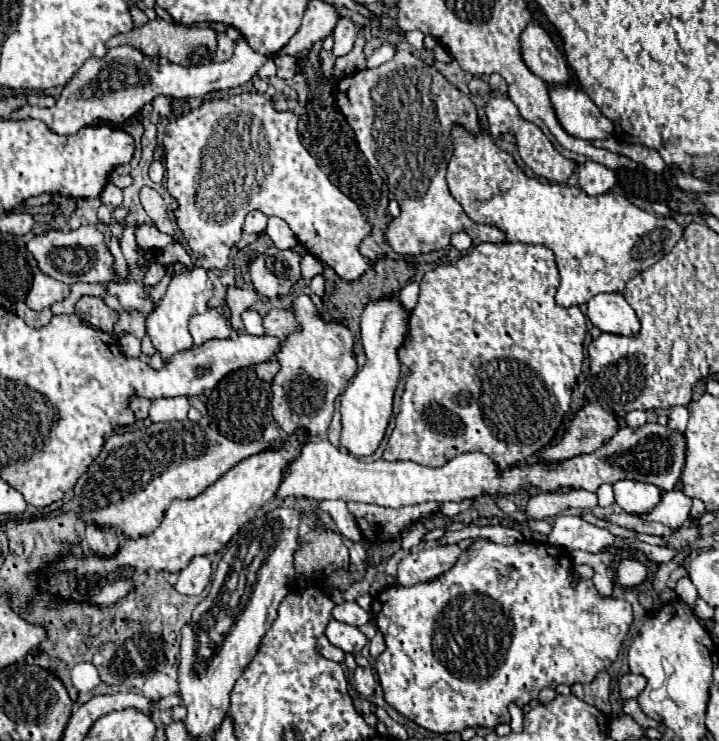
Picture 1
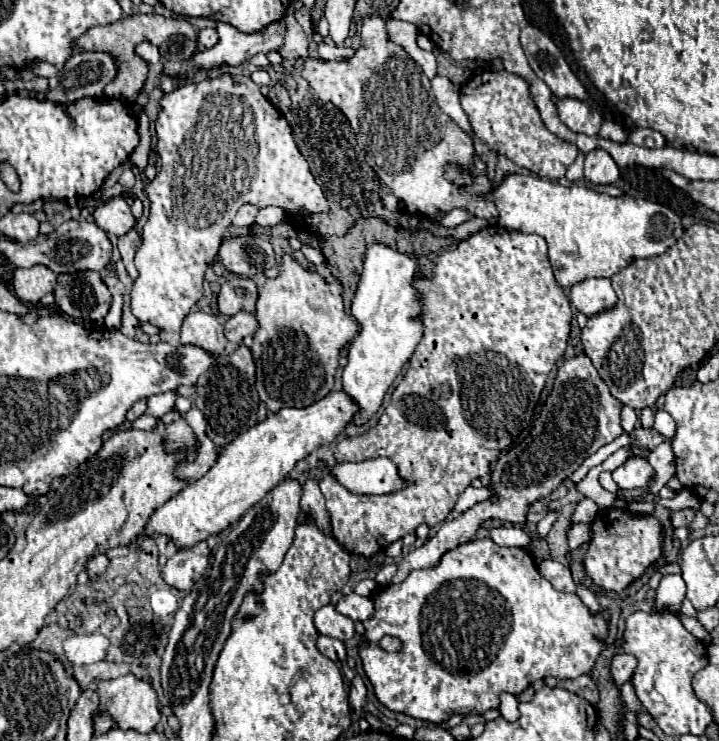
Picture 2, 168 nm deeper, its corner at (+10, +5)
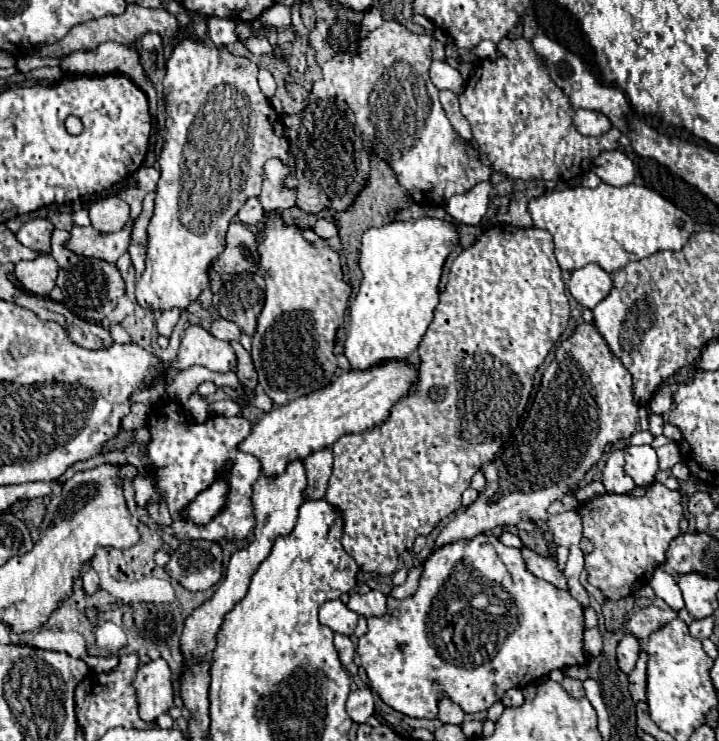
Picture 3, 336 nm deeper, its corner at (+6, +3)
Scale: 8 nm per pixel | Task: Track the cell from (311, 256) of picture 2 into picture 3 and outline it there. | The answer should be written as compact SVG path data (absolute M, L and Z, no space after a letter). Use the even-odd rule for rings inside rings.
M318 219L318 223L314 225L314 231L322 239L330 239L330 237L336 237L338 235L336 225L332 221L328 221L328 219Z

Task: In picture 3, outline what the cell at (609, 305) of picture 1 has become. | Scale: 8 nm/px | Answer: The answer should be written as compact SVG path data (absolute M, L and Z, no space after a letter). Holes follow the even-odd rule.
M590 263L590 265L586 265L586 267L572 273L568 289L570 287L572 287L572 297L584 309L594 309L602 299L608 297L610 289L614 285L612 285L610 275L602 267Z

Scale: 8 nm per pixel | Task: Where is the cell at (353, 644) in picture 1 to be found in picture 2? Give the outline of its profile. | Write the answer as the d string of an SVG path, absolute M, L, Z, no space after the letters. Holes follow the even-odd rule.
M324 605L314 613L314 625L322 635L336 637L340 641L354 637L354 621L336 611L334 605Z

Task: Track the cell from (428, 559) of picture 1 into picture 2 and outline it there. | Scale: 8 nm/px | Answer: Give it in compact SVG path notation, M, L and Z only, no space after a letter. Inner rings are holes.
M574 355L572 359L566 359L564 365L558 367L552 391L548 393L536 421L532 423L530 433L520 443L502 451L496 459L494 471L490 475L490 489L494 491L494 497L476 503L458 519L446 521L438 533L420 549L406 553L398 563L398 573L394 575L392 583L402 583L414 569L436 565L446 551L474 539L478 527L488 519L500 519L514 525L524 523L526 513L534 501L548 497L582 465L586 457L624 433L620 425L620 411L622 403L612 397L606 381L598 375L596 367L586 355Z

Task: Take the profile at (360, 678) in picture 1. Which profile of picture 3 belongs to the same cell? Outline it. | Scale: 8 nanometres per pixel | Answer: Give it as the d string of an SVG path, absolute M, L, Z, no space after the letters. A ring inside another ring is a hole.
M364 687L364 689L350 693L348 703L346 703L346 711L352 717L352 721L364 723L374 713L374 699L372 699L370 689Z

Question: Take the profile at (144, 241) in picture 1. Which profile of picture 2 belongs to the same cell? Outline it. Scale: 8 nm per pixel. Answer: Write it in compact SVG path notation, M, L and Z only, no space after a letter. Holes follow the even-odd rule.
M112 197L104 205L96 207L94 209L94 223L102 231L106 231L106 233L110 231L118 237L128 233L136 225L134 215L130 213L130 205L124 201L124 197Z

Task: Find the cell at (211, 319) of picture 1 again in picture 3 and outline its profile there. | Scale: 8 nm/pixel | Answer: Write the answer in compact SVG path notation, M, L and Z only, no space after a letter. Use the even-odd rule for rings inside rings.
M194 323L186 329L180 343L178 357L172 363L172 367L180 371L192 365L202 365L210 371L228 373L236 369L236 355L230 343L216 339L206 327Z

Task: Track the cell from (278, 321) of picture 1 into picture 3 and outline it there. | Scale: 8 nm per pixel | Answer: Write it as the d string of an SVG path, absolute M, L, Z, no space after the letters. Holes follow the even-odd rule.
M218 319L212 323L210 327L210 333L216 337L216 339L222 339L222 341L238 341L242 331L240 327L234 323L234 321L228 321L228 319Z

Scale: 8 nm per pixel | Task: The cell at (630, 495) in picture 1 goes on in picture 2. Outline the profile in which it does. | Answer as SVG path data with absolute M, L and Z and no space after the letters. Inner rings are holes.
M628 457L626 463L612 473L612 477L620 489L632 491L646 487L648 481L654 477L654 469L646 461L646 457Z

